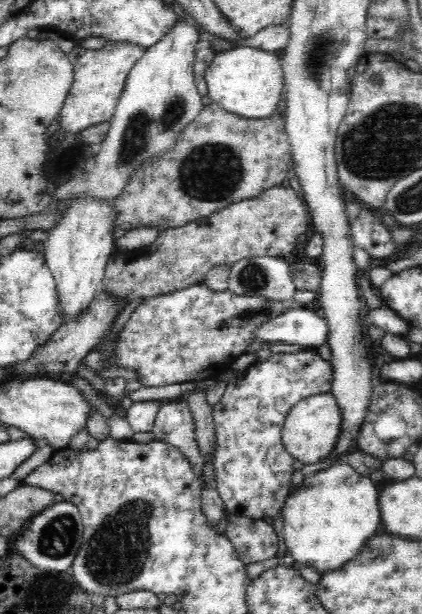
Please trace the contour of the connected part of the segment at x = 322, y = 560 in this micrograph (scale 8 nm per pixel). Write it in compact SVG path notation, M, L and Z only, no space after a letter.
M339 461L327 470L320 470L312 474L310 478L306 478L286 498L281 511L283 537L294 561L316 569L320 575L325 571L344 566L375 534L376 528L381 523L378 496L378 490L369 476L356 473L356 470L345 461Z

